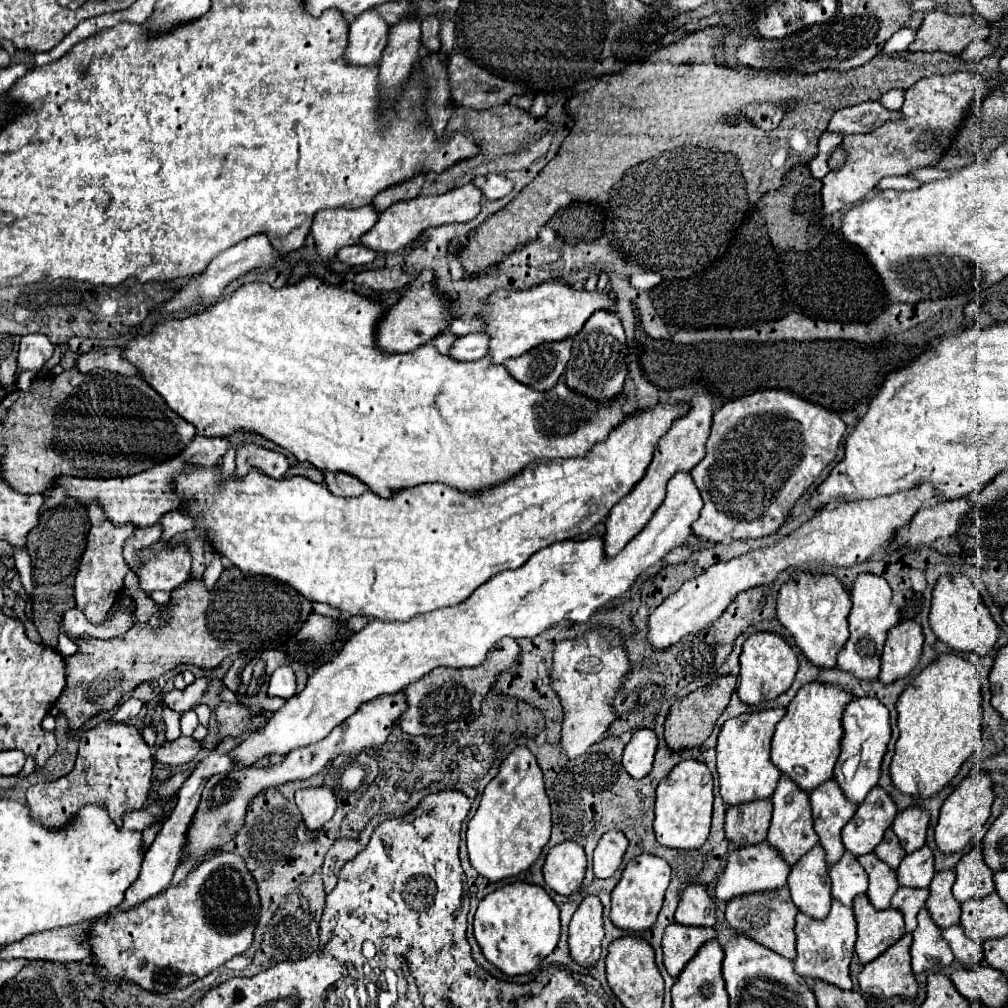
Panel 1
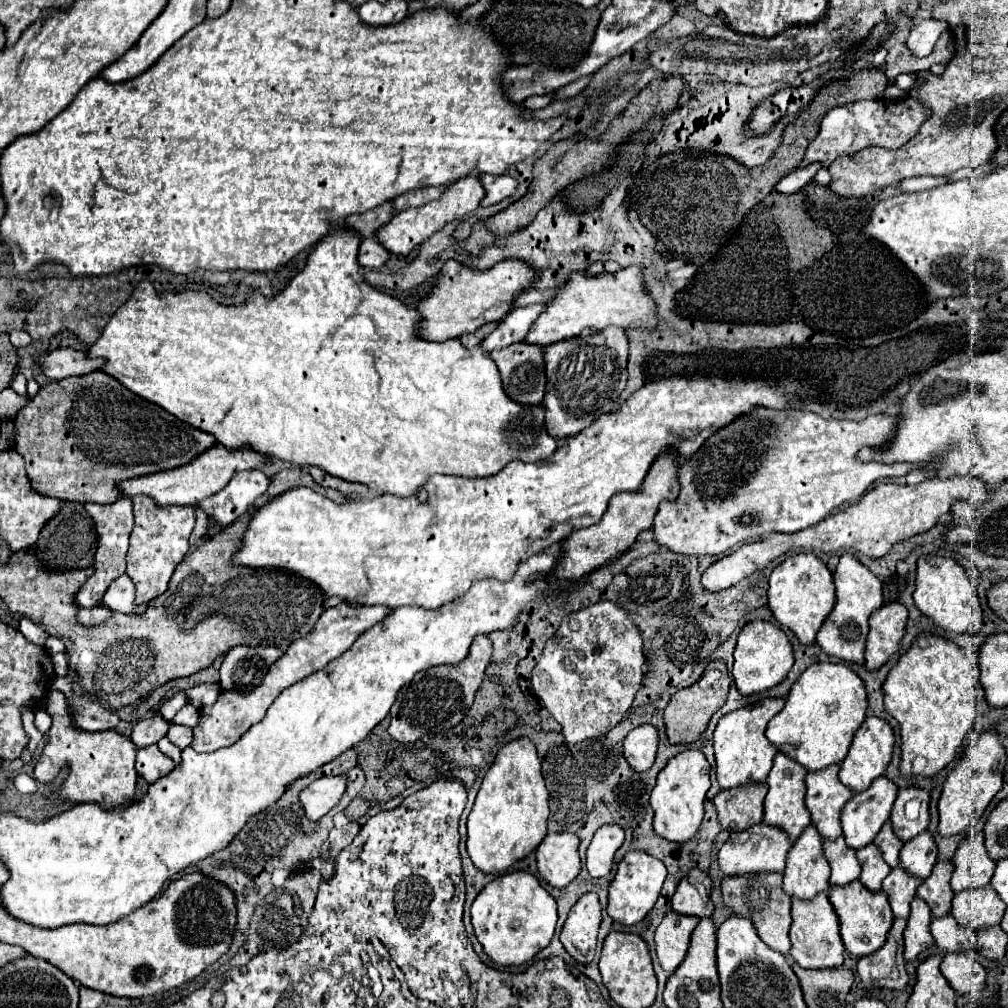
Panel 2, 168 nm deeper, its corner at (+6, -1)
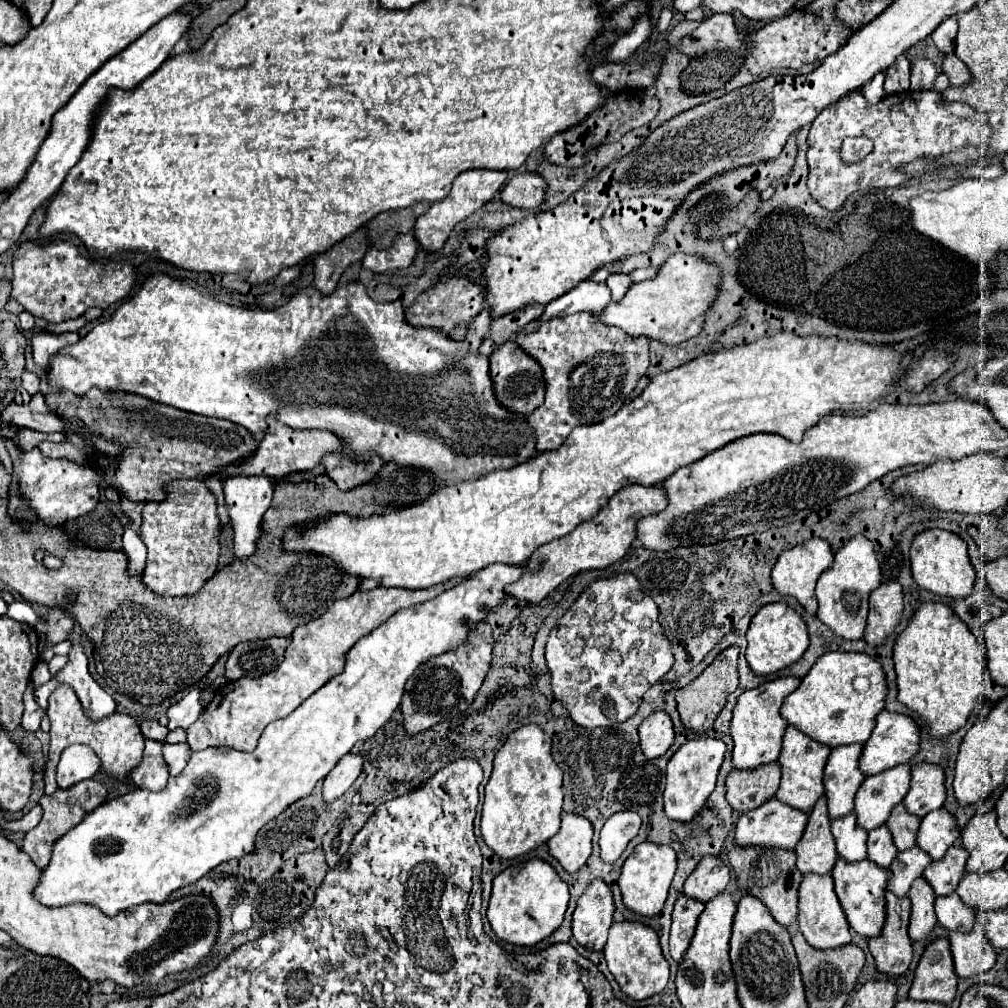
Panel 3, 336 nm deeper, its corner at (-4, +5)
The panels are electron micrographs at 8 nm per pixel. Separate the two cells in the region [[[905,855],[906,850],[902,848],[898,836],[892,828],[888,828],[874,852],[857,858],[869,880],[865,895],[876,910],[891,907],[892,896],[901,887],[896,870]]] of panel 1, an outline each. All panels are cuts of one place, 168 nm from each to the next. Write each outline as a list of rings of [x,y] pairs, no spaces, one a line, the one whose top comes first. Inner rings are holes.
[[[892,828],[885,831],[882,842],[874,848],[874,853],[879,860],[882,860],[890,869],[897,870],[903,857],[907,855],[902,848],[901,841],[895,835]]]
[[[874,852],[866,853],[857,858],[866,871],[869,885],[865,895],[876,910],[891,907],[891,900],[896,890],[900,888],[896,870],[890,869],[879,860]]]

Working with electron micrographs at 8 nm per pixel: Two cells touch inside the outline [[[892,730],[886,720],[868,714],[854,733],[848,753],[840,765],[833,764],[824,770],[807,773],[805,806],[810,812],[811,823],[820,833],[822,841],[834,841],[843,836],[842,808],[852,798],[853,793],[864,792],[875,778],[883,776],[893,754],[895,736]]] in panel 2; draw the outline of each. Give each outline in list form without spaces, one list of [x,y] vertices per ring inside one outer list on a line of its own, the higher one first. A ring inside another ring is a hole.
[[[868,714],[854,733],[848,753],[840,762],[838,773],[840,783],[850,788],[852,793],[864,792],[875,778],[883,776],[893,754],[895,736],[892,730],[886,720]]]
[[[833,764],[824,770],[809,772],[805,777],[805,806],[822,841],[834,841],[843,836],[842,808],[853,795],[850,788],[840,783],[839,771],[839,765]]]

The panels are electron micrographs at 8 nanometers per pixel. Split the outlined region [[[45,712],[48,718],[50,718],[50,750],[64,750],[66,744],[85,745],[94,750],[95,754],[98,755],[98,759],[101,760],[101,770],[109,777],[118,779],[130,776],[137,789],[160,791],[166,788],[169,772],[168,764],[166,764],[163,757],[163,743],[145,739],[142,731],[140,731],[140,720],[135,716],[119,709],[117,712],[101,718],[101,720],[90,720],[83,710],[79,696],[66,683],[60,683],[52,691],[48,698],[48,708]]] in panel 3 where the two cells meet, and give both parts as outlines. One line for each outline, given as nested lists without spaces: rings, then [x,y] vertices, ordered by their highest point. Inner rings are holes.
[[[60,683],[52,691],[45,712],[50,718],[50,750],[64,750],[66,744],[88,746],[101,760],[101,770],[116,779],[128,777],[130,771],[140,764],[145,738],[140,731],[140,720],[135,716],[119,709],[101,720],[90,720],[83,710],[79,696],[66,683]]]
[[[145,739],[142,760],[129,776],[137,789],[160,791],[166,788],[169,772],[163,757],[163,743]]]

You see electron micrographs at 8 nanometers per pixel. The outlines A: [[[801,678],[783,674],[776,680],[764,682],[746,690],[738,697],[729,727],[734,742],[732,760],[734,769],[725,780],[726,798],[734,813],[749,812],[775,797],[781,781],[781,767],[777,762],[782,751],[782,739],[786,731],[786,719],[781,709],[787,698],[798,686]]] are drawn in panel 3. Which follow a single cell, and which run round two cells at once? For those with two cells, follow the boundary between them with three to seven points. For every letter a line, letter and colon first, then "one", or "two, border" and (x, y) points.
A: two, border (776, 761), (770, 761), (751, 769), (734, 769)

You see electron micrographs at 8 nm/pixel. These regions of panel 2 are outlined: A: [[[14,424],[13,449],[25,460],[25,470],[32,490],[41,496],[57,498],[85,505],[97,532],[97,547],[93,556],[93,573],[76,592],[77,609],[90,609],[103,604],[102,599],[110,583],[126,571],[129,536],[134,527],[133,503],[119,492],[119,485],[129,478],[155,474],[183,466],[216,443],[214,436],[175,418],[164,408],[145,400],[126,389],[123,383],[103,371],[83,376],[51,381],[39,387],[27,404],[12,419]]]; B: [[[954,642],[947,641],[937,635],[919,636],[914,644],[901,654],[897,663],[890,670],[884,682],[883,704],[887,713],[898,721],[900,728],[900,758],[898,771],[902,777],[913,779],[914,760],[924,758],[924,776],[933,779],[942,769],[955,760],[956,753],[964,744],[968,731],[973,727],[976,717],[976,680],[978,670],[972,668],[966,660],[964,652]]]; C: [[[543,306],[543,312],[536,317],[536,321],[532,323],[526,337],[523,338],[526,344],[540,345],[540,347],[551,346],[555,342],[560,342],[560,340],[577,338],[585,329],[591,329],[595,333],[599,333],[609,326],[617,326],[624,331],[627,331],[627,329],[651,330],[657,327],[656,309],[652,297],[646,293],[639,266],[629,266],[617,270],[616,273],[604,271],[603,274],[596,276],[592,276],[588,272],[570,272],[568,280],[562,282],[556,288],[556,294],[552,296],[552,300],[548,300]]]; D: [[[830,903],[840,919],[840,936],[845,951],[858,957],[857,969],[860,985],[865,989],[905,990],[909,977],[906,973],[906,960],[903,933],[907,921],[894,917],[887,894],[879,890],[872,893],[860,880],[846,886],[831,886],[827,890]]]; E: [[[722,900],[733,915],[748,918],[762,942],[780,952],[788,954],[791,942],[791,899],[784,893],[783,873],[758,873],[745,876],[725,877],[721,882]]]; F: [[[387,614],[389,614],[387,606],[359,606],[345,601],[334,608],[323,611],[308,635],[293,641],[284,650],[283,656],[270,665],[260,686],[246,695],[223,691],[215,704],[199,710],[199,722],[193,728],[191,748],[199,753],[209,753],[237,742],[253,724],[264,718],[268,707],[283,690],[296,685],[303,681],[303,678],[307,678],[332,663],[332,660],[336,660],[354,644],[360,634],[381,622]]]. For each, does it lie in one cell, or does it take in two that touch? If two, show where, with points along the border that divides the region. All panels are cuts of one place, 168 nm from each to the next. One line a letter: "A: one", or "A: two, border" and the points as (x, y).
A: two, border (122, 495), (109, 503), (89, 501), (84, 504)
B: one
C: one
D: two, border (895, 918), (883, 944), (872, 953), (859, 958)
E: one
F: one

